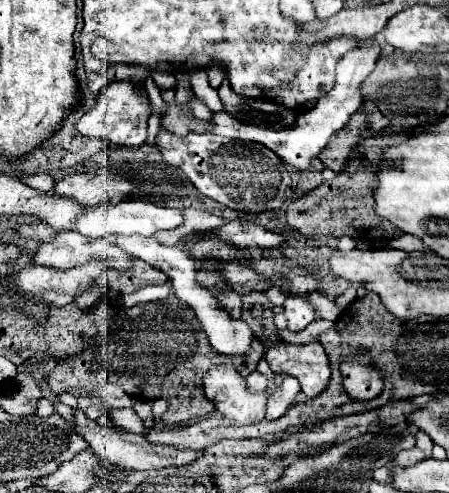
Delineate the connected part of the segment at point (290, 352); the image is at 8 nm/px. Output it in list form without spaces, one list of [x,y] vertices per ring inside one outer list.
[[[278,338],[266,348],[266,362],[274,374],[290,374],[298,378],[304,398],[316,398],[330,380],[330,362],[324,346],[314,342],[286,344]]]

